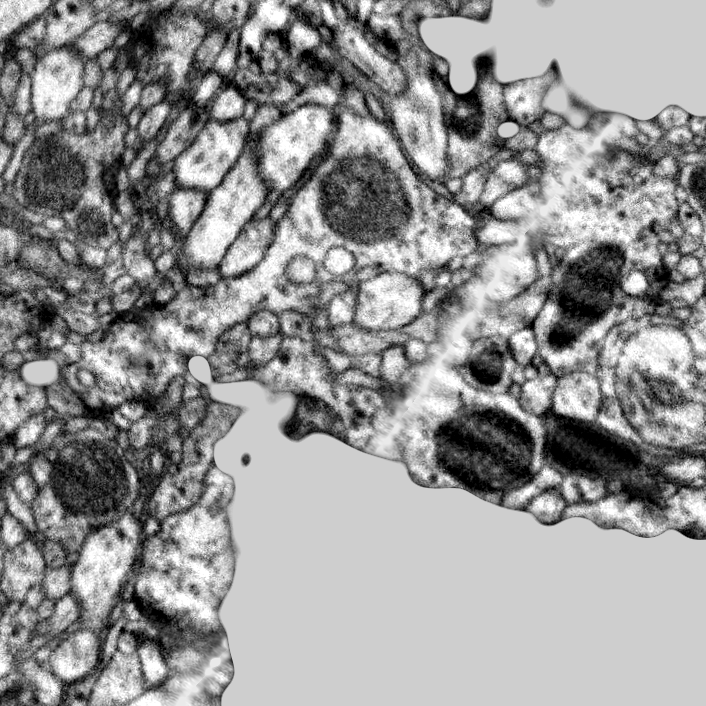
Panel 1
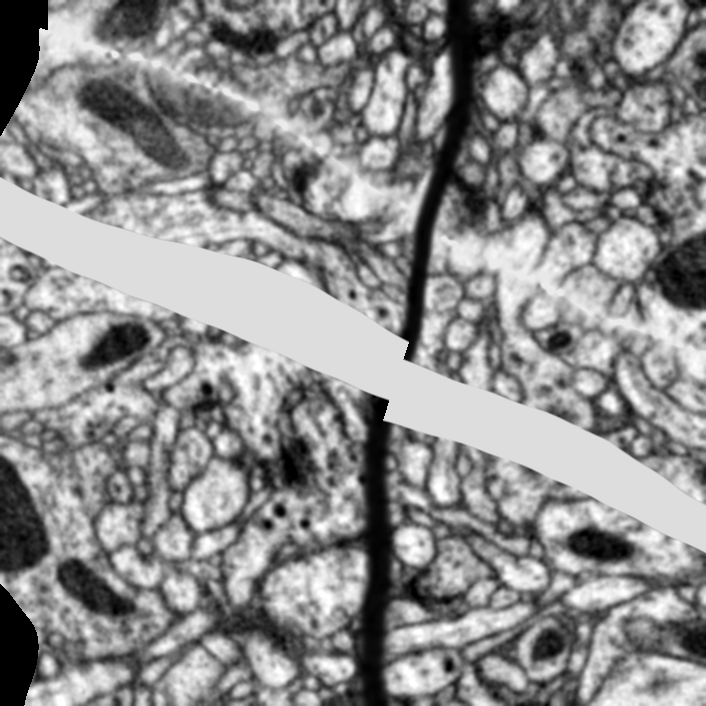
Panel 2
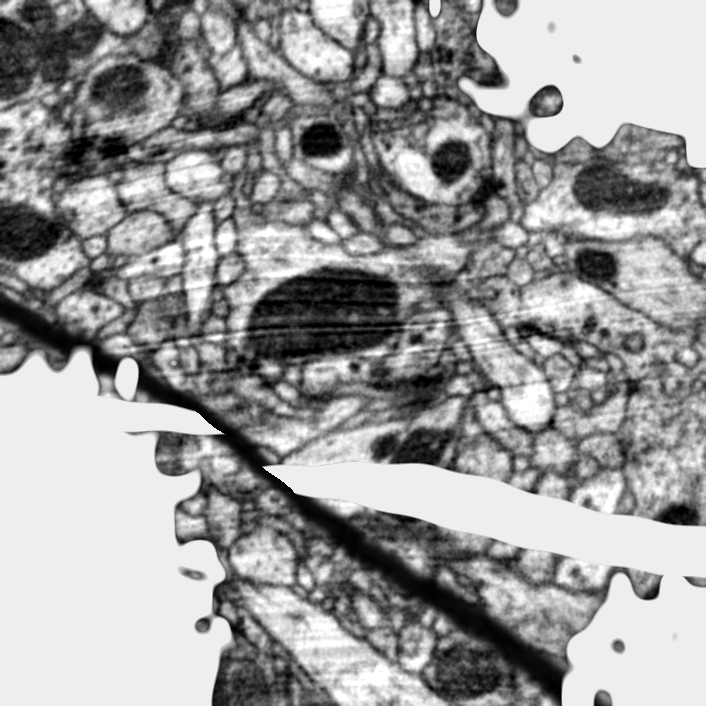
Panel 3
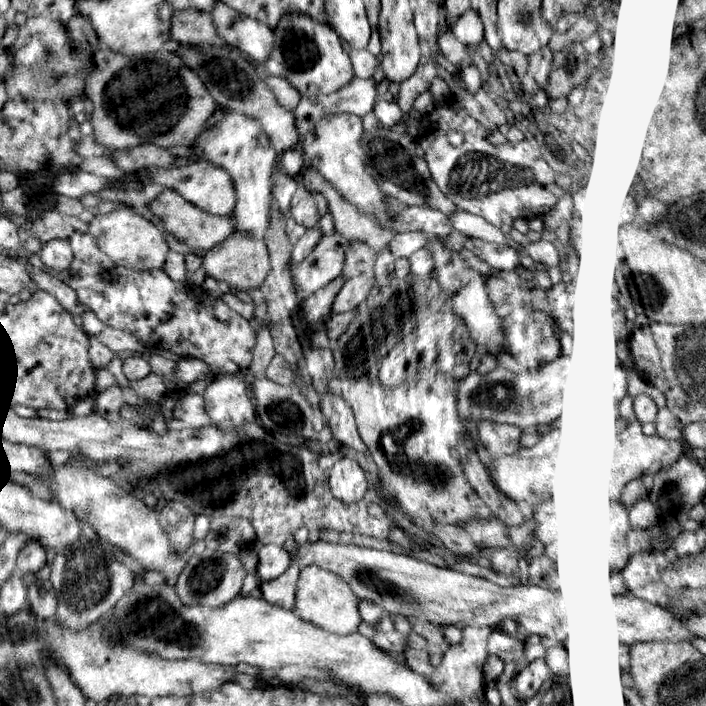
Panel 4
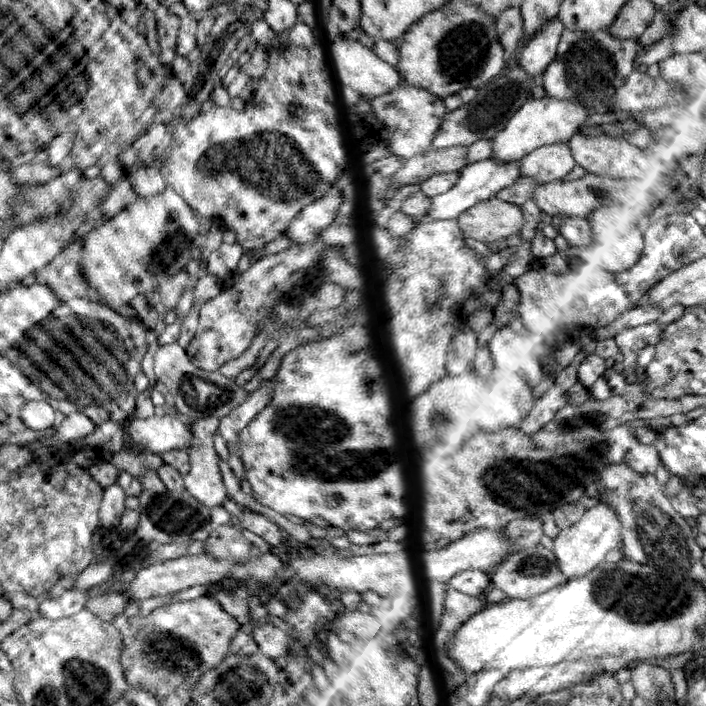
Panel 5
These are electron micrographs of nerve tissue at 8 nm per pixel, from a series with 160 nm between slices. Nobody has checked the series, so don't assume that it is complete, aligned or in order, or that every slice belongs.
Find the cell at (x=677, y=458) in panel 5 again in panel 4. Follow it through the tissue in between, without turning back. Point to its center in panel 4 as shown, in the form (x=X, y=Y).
(x=16, y=458)

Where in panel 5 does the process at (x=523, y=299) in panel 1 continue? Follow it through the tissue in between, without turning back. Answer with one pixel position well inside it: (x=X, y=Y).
(x=495, y=219)

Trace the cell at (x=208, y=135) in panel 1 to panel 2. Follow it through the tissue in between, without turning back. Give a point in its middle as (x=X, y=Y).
(x=384, y=111)

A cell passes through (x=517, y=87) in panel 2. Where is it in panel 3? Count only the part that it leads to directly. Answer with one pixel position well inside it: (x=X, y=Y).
(x=231, y=70)

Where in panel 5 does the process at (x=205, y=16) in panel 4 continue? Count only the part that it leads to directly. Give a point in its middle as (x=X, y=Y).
(x=541, y=50)

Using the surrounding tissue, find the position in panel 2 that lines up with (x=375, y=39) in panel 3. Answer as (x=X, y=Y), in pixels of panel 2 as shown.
(x=427, y=95)

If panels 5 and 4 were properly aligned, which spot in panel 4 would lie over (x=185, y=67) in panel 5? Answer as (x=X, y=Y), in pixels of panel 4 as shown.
(x=547, y=103)

